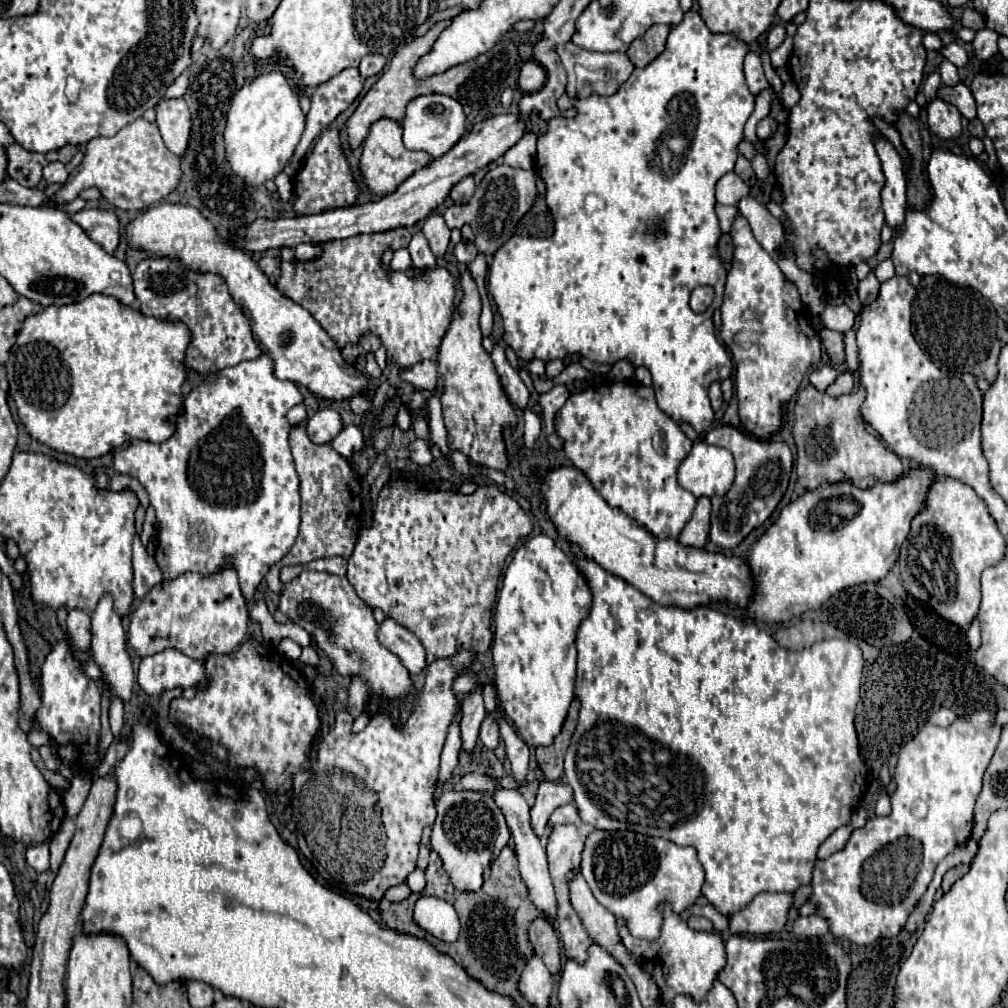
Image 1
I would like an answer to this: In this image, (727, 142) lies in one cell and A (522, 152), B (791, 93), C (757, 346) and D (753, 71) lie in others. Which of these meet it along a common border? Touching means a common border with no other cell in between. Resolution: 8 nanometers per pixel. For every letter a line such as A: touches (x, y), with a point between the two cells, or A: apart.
A: touches (535, 152)
B: apart
C: touches (729, 354)
D: touches (744, 74)

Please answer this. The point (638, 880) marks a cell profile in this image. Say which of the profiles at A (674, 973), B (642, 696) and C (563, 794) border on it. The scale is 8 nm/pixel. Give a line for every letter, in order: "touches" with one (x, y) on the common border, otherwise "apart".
A: touches (660, 929)
B: touches (662, 838)
C: apart

